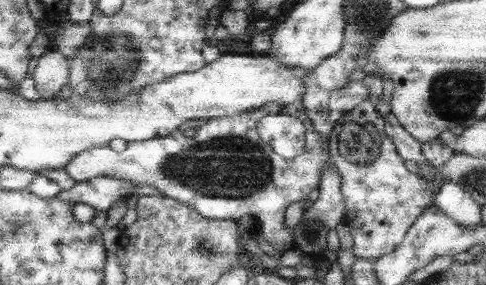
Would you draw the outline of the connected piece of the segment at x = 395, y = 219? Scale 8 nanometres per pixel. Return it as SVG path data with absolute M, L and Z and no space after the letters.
M371 100L362 101L352 107L333 126L327 139L328 159L341 174L341 193L345 203L345 221L353 236L353 255L373 263L395 251L403 242L407 231L423 211L433 205L433 198L439 186L438 181L428 182L415 172L409 171L405 160L399 155L395 144L385 135L383 118Z

